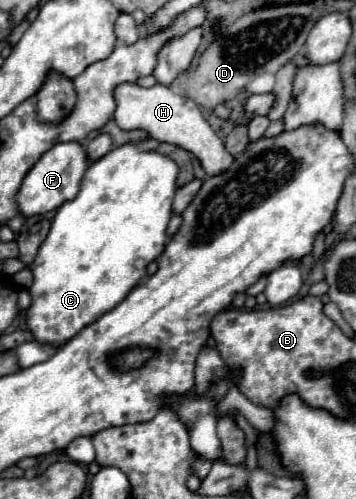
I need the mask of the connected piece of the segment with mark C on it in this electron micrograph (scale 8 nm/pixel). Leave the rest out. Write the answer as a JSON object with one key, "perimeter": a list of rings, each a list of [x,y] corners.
{"perimeter":[[[129,143],[109,151],[99,161],[91,163],[77,197],[63,203],[51,223],[51,231],[35,261],[31,263],[33,283],[27,289],[31,305],[27,309],[27,329],[39,345],[65,345],[85,325],[93,323],[99,315],[113,309],[125,295],[147,275],[147,265],[163,253],[165,231],[171,219],[171,201],[175,193],[177,165],[157,151],[143,151],[139,145]]]}

